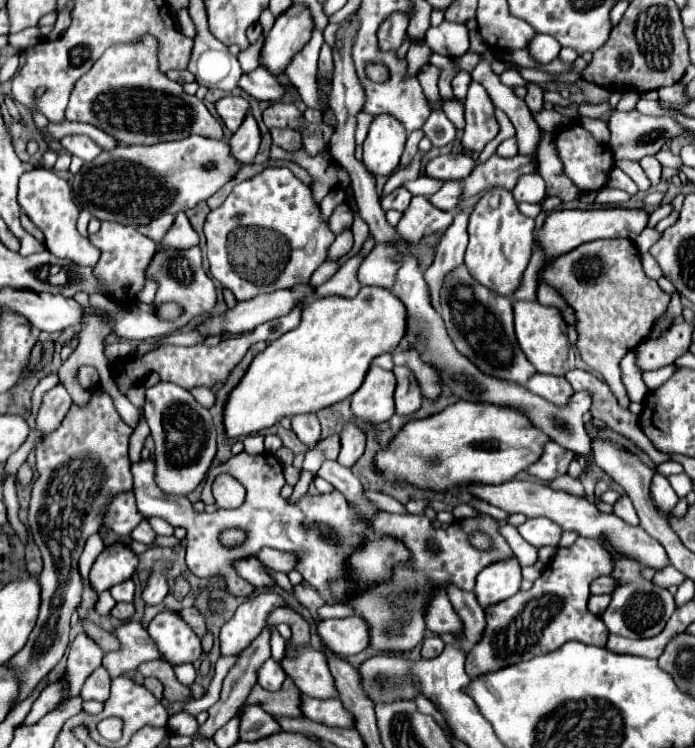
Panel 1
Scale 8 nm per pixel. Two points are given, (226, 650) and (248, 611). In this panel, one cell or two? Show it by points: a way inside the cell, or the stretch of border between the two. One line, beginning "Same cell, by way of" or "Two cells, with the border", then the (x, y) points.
Same cell, by way of (238, 629)

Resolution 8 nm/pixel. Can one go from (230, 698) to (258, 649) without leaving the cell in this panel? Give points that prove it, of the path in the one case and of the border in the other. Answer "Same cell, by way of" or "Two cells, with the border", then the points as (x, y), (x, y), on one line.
Same cell, by way of (249, 674)

